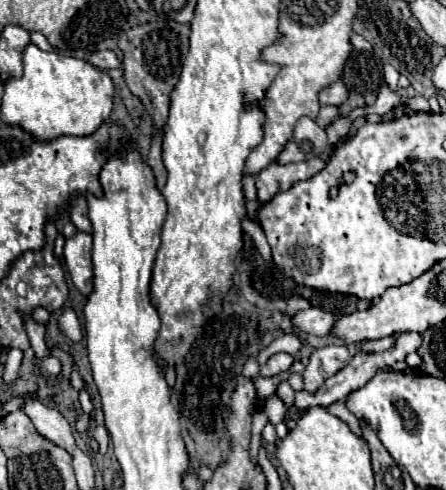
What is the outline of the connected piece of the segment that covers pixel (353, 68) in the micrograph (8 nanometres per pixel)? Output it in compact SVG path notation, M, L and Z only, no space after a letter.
M353 50L343 68L343 82L347 84L349 98L339 106L345 116L353 108L371 106L383 86L383 62L375 52Z

